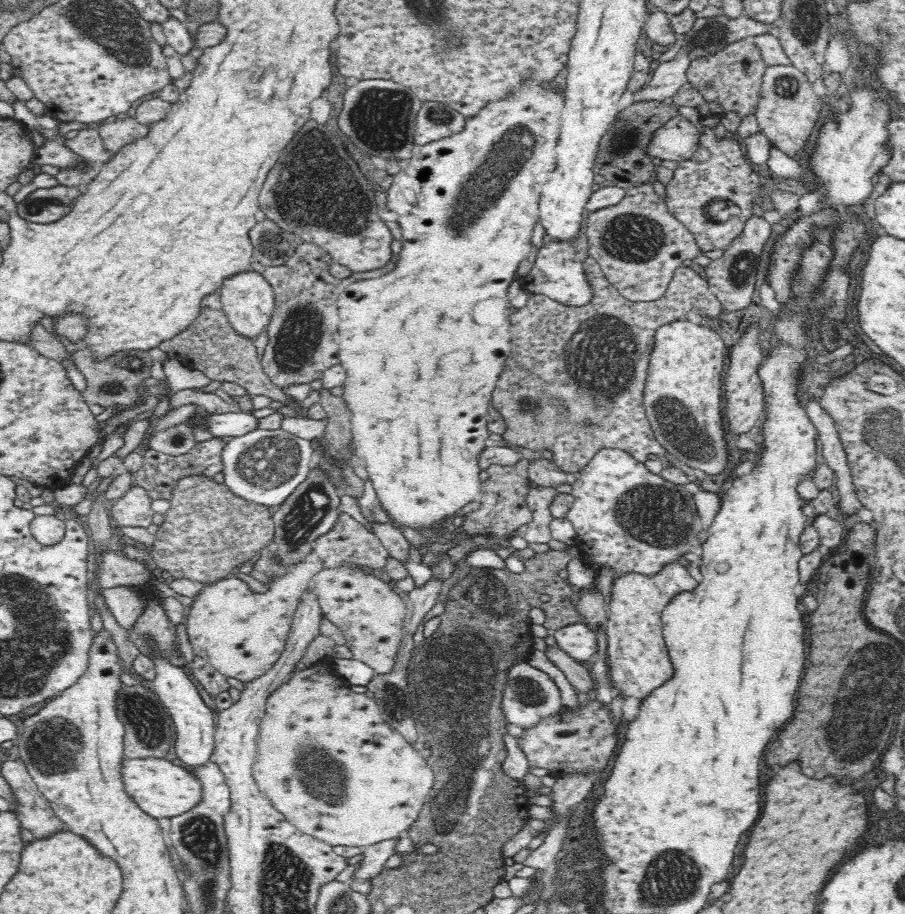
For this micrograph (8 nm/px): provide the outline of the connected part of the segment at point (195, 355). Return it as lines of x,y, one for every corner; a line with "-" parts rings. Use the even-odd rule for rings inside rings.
212,292
212,294
203,296
202,299
196,320
180,334
168,340
162,340
158,344
160,350
166,352
169,358
200,370
211,380
235,382
252,396
269,393
272,400
284,402
287,395
280,390
280,387
272,383
263,371
263,366
258,360
254,339
234,330
223,310
219,293

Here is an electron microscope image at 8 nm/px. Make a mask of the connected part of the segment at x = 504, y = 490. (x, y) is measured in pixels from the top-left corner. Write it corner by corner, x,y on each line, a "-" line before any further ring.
521,457
516,464
500,466
493,464
485,471
488,478
480,484
480,506
462,515
461,529
467,530
471,535
482,534
482,536
510,536
516,533
518,526
530,522
530,509
526,503
526,491
532,482
529,479
527,465
529,459

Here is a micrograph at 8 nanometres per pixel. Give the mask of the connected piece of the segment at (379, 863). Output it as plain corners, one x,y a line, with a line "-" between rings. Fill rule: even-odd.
401,837
384,840
361,848
362,859
354,866
349,881
371,881
383,870
390,856
396,854
396,845

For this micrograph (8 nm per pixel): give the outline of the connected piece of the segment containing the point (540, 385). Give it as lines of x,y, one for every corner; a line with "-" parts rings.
587,258
583,265
586,281
592,289
592,300
588,304
570,306
537,294
531,295
522,308
510,312
513,350
491,396
491,405
507,424
506,432
501,434
505,442
537,452
548,448
552,450
556,466
568,473
578,473
599,450
607,448
626,451
640,462
648,460
648,454
668,455
668,450
654,436
642,396
655,332
672,320
686,318
686,312
719,318
723,310
708,281
691,267
681,265
675,269
666,292
660,298
634,302
620,294
594,259

